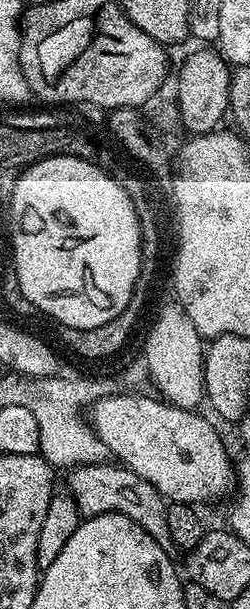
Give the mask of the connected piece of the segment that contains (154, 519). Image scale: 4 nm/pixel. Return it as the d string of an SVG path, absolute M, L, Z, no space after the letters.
M118 462L86 464L80 468L70 469L68 476L71 477L67 480L66 491L77 502L80 517L100 516L110 512L125 514L133 518L133 522L137 522L141 530L148 532L157 542L157 546L161 546L161 550L170 553L176 551L167 525L165 501L152 484L145 482L145 478L133 474L133 470L124 468Z

